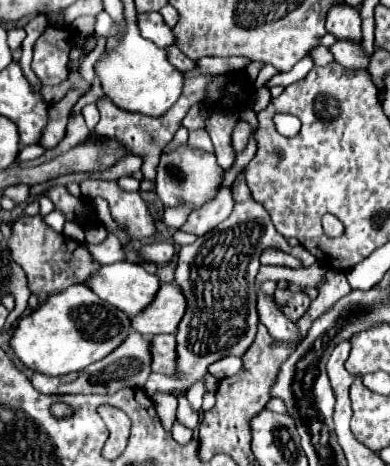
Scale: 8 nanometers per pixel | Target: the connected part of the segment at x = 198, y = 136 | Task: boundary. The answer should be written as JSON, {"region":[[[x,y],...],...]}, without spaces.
{"region":[[[192,131],[190,133],[190,139],[188,139],[188,145],[192,147],[192,149],[200,149],[200,151],[204,151],[204,153],[214,153],[214,145],[212,145],[212,141],[210,141],[210,137],[208,137],[208,133],[206,131]]]}

